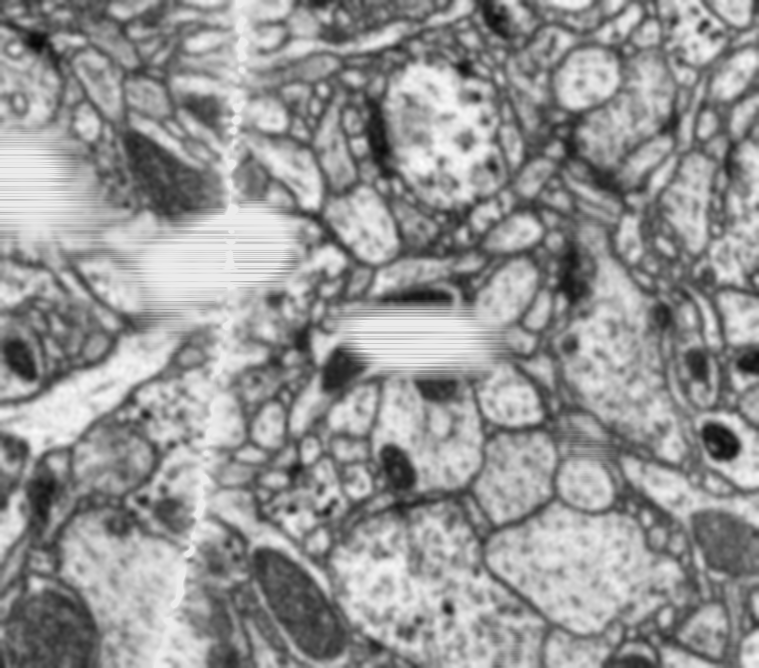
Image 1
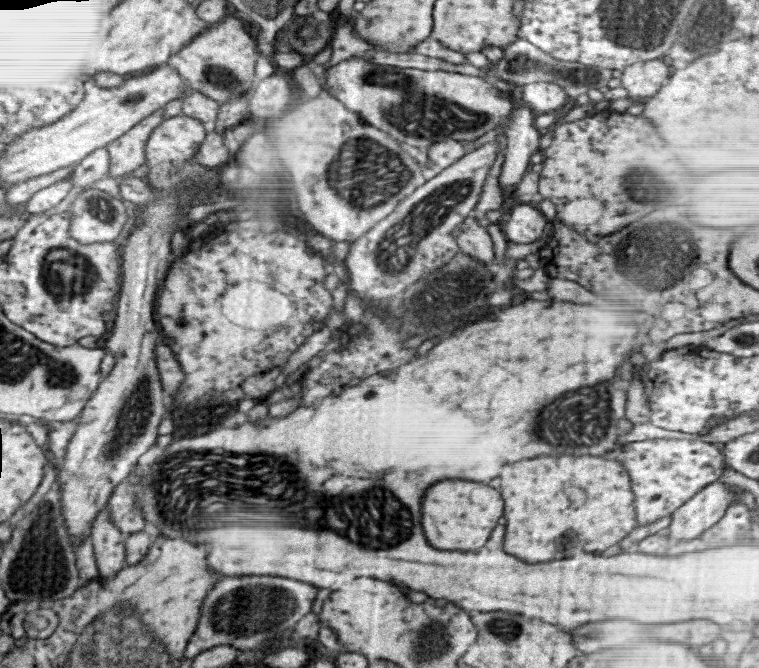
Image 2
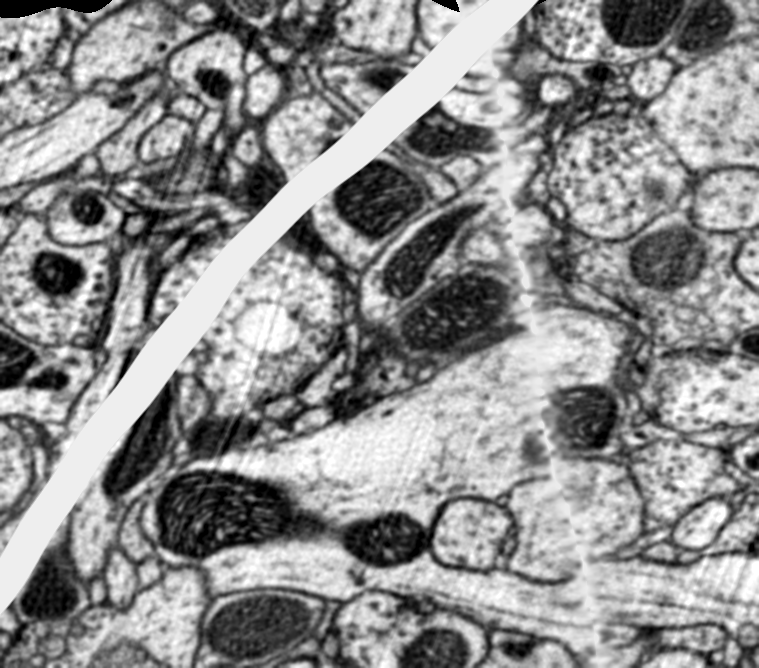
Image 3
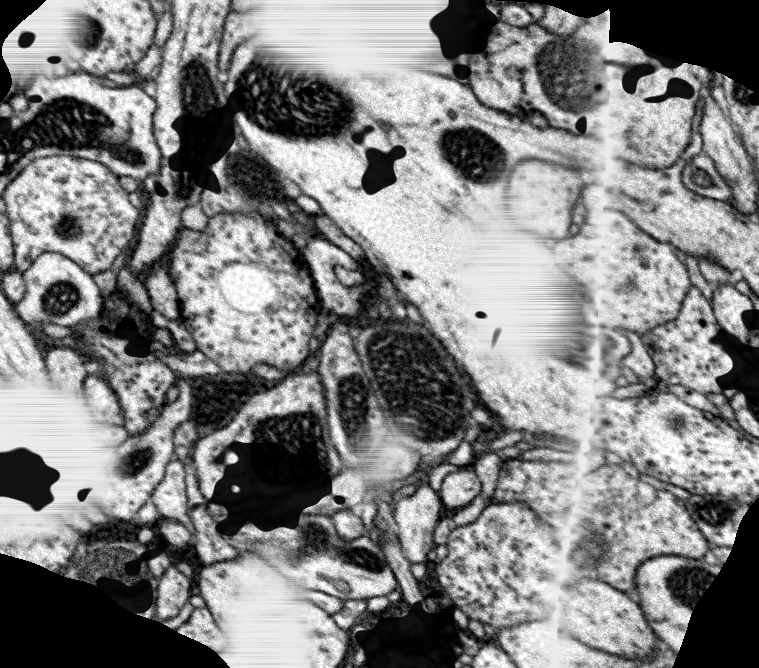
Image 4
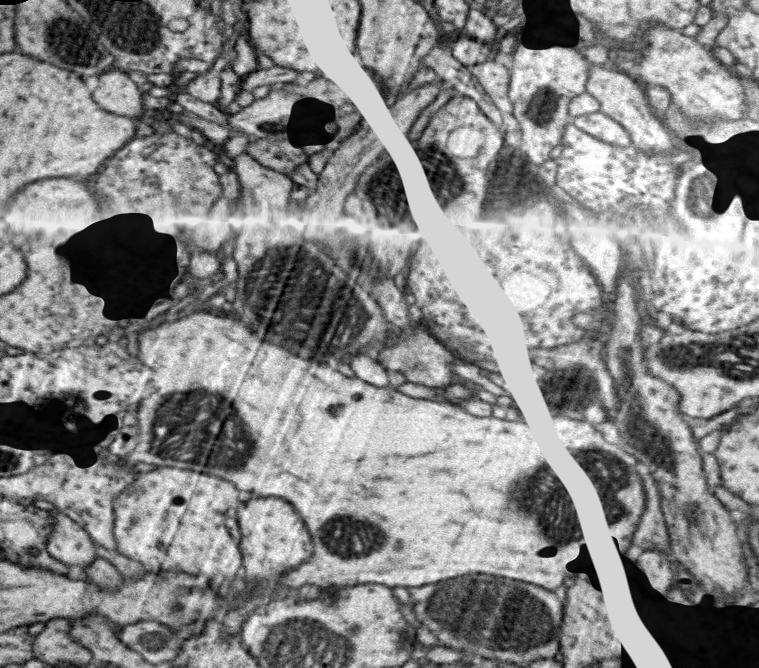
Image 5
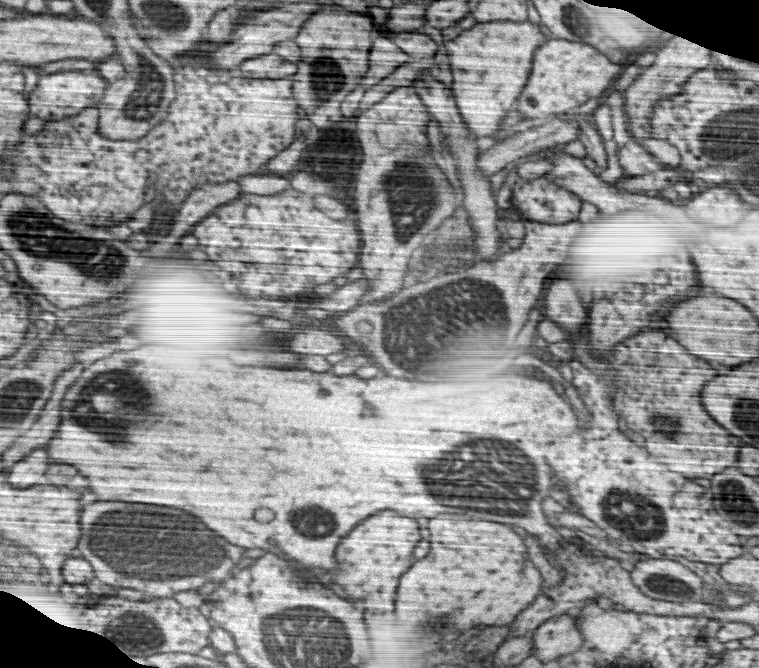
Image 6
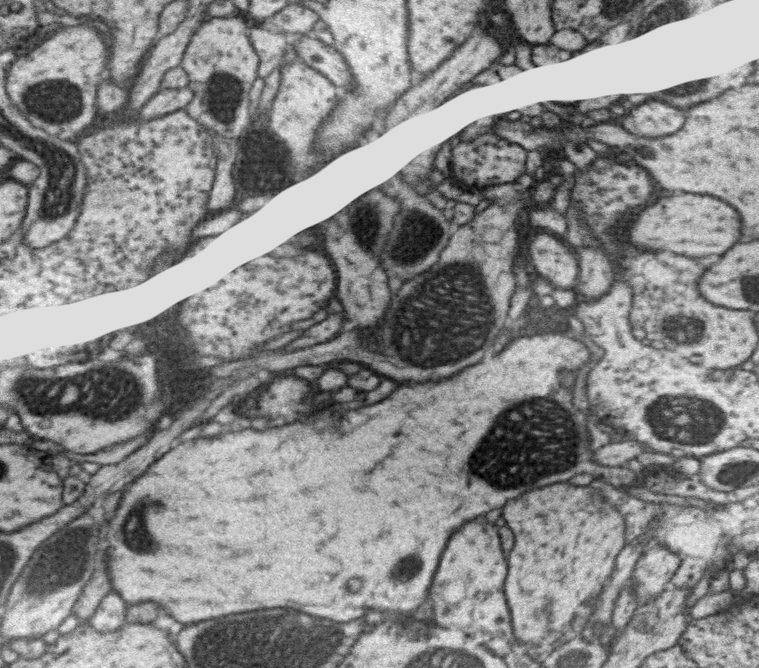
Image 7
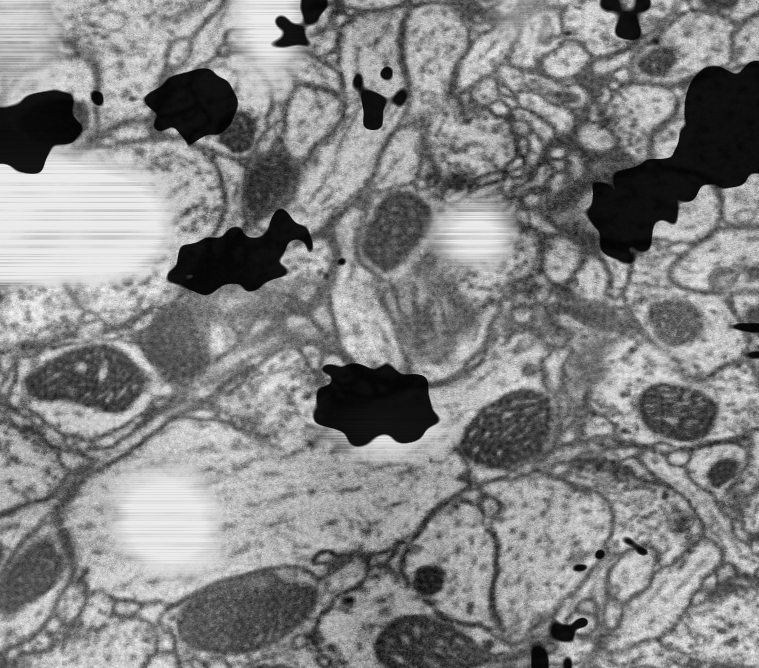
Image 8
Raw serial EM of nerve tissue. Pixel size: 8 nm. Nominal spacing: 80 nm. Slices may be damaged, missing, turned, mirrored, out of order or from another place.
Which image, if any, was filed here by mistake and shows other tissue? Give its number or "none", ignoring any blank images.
1

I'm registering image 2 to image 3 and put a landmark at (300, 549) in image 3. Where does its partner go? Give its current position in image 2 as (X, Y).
(291, 533)

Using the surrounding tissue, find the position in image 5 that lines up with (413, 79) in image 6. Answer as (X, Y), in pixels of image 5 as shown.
(459, 83)

